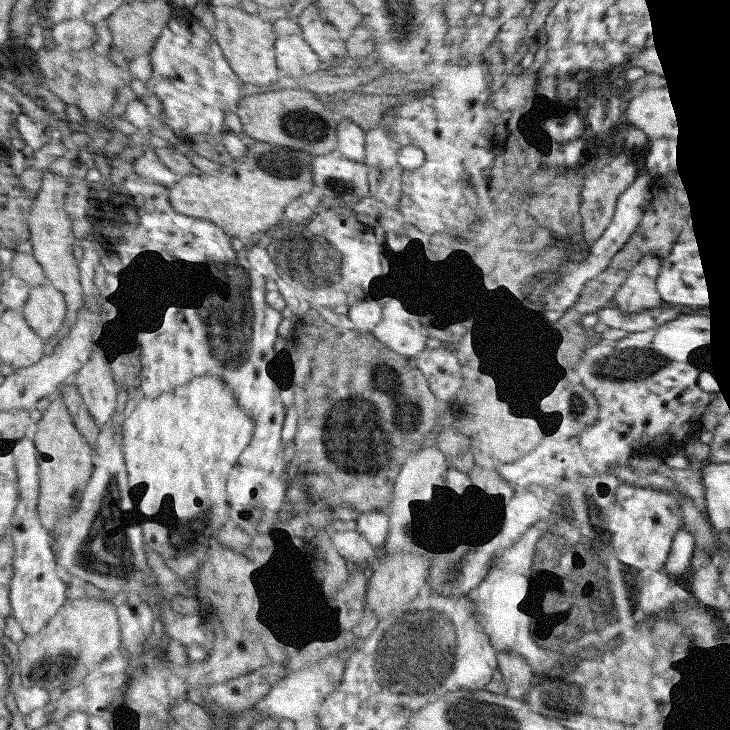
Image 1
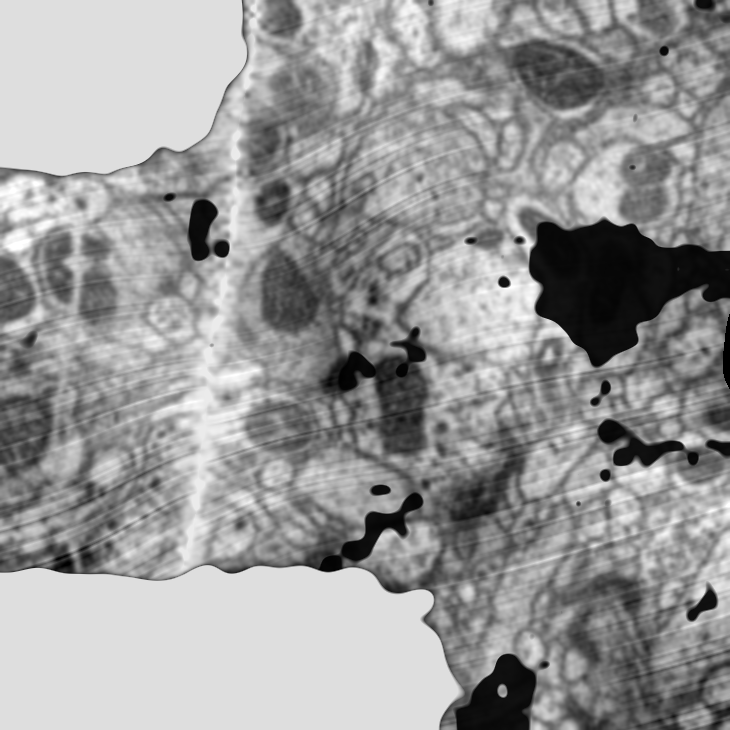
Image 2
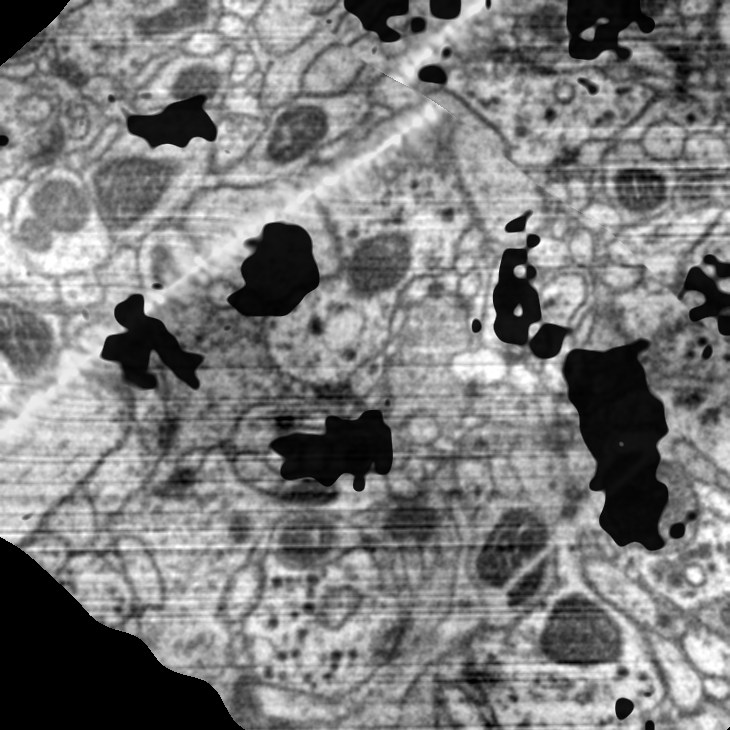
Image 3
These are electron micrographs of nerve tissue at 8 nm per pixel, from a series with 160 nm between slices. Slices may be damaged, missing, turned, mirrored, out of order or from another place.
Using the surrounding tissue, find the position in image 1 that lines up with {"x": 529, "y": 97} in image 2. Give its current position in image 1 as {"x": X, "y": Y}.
{"x": 173, "y": 720}

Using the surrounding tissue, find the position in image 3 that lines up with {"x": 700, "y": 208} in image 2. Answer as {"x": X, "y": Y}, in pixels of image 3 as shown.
{"x": 35, "y": 163}

